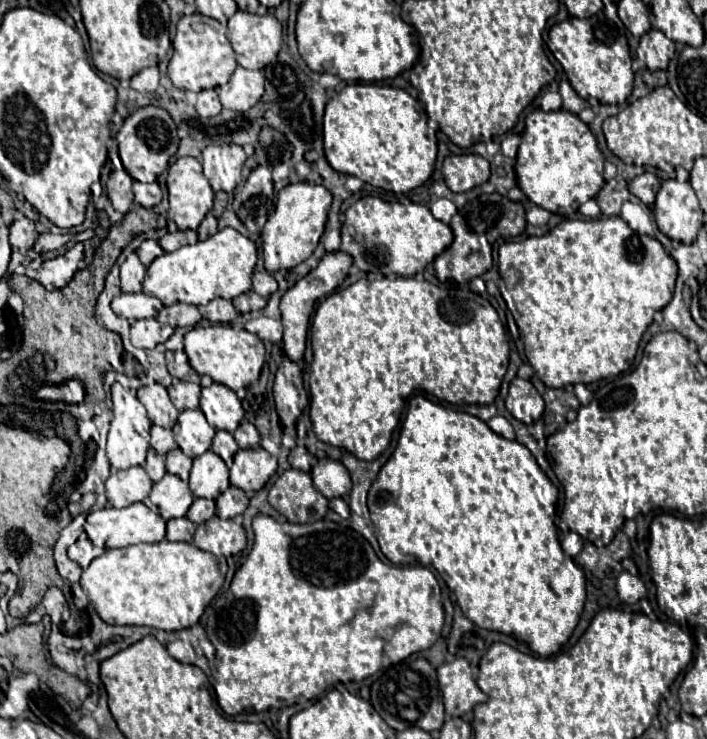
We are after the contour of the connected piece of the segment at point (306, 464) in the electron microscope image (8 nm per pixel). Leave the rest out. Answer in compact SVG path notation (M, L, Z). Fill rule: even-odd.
M296 446L292 451L290 451L290 455L288 455L288 461L290 461L290 465L294 467L294 469L300 469L300 471L308 471L311 470L311 454L303 446Z

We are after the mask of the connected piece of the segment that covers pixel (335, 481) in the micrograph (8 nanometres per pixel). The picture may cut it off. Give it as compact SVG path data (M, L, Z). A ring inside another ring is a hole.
M320 459L312 471L312 481L314 481L314 487L326 495L328 499L332 497L342 497L350 491L350 473L348 469L340 463L340 461L334 461L334 459Z

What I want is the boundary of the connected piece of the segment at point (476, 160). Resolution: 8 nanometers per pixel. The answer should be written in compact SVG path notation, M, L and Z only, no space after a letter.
M464 153L464 155L448 155L444 159L444 169L442 169L446 185L454 193L464 193L472 187L482 185L490 177L490 165L484 157L474 155L474 153Z

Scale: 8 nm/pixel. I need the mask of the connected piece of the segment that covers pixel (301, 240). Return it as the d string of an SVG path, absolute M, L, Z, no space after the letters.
M294 183L294 185L286 185L284 189L278 191L276 209L268 217L268 221L262 229L262 243L264 243L262 257L264 257L266 271L274 273L278 269L292 269L312 255L312 251L316 249L316 245L324 233L330 203L332 203L332 195L322 185Z

